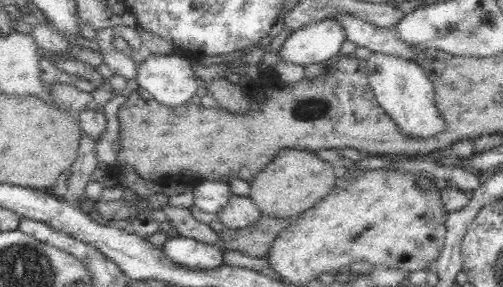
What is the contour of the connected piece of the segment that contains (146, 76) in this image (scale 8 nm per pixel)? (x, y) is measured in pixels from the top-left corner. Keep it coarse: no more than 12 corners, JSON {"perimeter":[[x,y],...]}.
{"perimeter":[[149,54],[136,81],[178,106],[201,93],[186,56]]}

